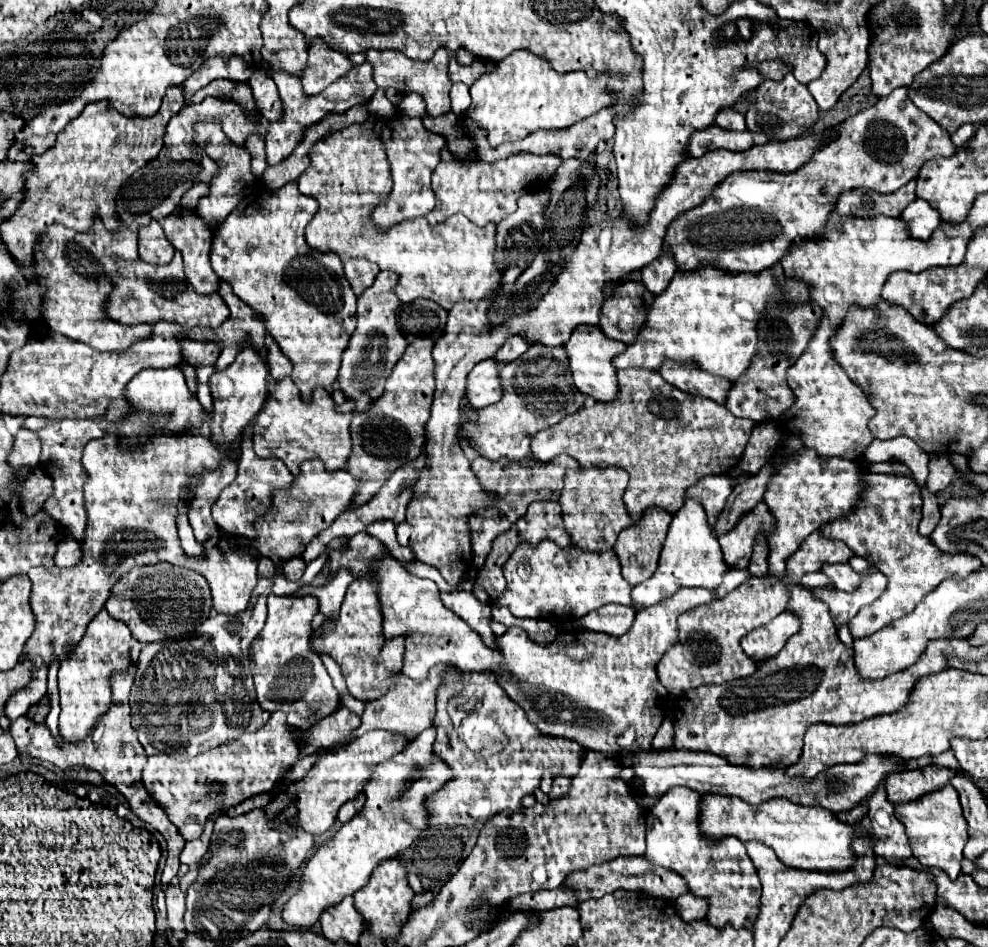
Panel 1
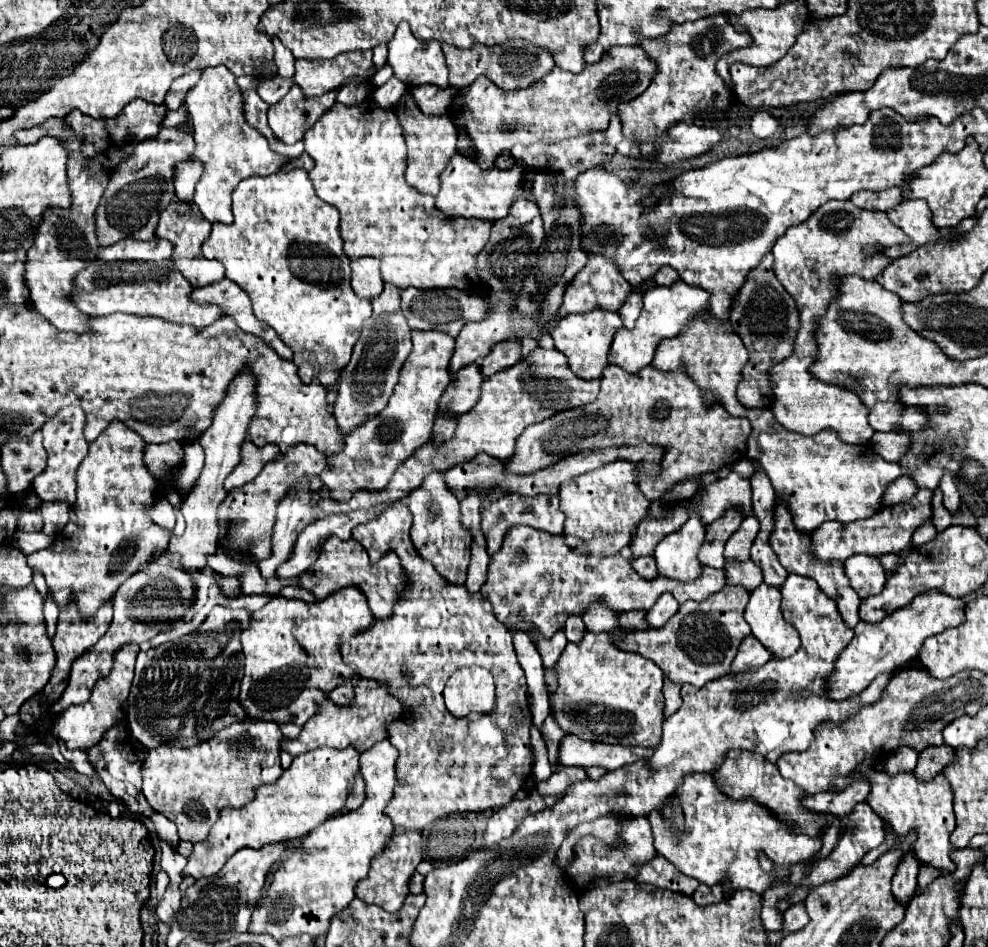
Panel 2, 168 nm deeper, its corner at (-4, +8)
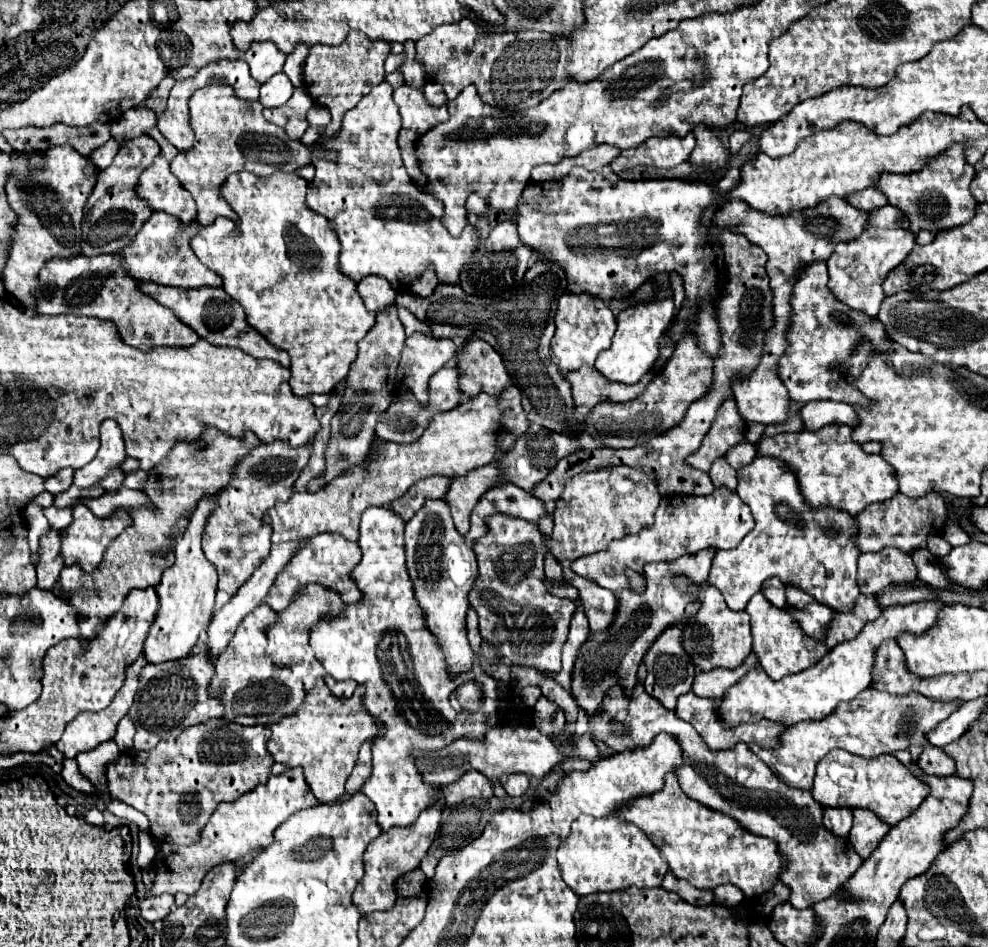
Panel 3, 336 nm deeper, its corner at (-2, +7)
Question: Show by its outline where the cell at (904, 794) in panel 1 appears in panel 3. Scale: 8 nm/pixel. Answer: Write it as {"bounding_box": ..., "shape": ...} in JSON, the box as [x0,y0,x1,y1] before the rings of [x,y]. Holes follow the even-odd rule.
{"bounding_box":[919,746,955,776],"shape":[[[927,746],[921,752],[919,766],[923,768],[925,774],[933,774],[933,776],[955,774],[955,762],[943,752],[943,748],[935,748],[935,746]]]}

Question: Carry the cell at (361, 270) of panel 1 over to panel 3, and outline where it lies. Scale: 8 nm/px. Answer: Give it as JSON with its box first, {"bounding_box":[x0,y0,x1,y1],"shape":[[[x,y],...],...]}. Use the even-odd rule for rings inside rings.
{"bounding_box":[357,276,397,312],"shape":[[[365,276],[357,284],[357,288],[359,288],[359,294],[361,294],[367,310],[371,310],[371,312],[379,312],[385,306],[393,304],[395,296],[397,296],[397,292],[379,276]]]}

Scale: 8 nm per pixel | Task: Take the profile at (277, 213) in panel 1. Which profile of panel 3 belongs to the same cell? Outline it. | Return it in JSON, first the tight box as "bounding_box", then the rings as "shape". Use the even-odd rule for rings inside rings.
{"bounding_box":[189,174,375,398],"shape":[[[231,174],[221,186],[221,196],[233,208],[237,218],[231,220],[219,216],[211,226],[201,226],[189,244],[207,268],[223,276],[223,290],[243,306],[247,322],[261,332],[267,342],[291,356],[289,384],[295,396],[307,398],[311,394],[329,394],[347,376],[353,360],[357,358],[357,340],[375,326],[375,312],[365,308],[357,292],[357,284],[337,270],[339,240],[323,216],[309,212],[305,192],[307,182],[297,174]]]}

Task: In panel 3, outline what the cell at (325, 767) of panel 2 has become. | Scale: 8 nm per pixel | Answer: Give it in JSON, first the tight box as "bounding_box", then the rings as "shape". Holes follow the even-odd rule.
{"bounding_box":[149,768,319,894],"shape":[[[287,768],[285,772],[271,776],[265,786],[257,786],[253,792],[247,792],[247,796],[241,796],[239,800],[229,804],[219,804],[219,808],[215,808],[215,812],[211,814],[211,820],[201,828],[199,842],[191,846],[161,844],[157,848],[157,856],[153,860],[155,880],[149,894],[195,894],[201,886],[201,880],[211,868],[225,862],[235,862],[249,852],[265,848],[267,844],[271,844],[271,834],[279,824],[283,824],[291,814],[315,804],[319,802],[309,792],[301,768]]]}

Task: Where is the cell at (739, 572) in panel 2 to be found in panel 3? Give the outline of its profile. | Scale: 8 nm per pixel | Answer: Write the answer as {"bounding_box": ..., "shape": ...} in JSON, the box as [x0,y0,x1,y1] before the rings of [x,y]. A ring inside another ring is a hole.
{"bounding_box":[707,456,861,612],"shape":[[[757,456],[753,464],[737,472],[737,480],[737,494],[751,508],[755,528],[737,548],[715,554],[707,584],[715,586],[735,612],[745,610],[751,596],[773,576],[785,586],[801,588],[823,606],[837,612],[851,612],[859,596],[857,558],[861,554],[855,544],[855,518],[837,508],[809,508],[793,468],[773,456]]]}

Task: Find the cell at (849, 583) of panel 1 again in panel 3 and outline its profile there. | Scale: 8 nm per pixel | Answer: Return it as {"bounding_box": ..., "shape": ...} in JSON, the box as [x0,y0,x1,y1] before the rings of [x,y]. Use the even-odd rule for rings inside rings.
{"bounding_box":[857,548,917,594],"shape":[[[883,548],[859,556],[857,584],[861,594],[879,594],[891,584],[909,584],[917,580],[917,568],[907,552]]]}

